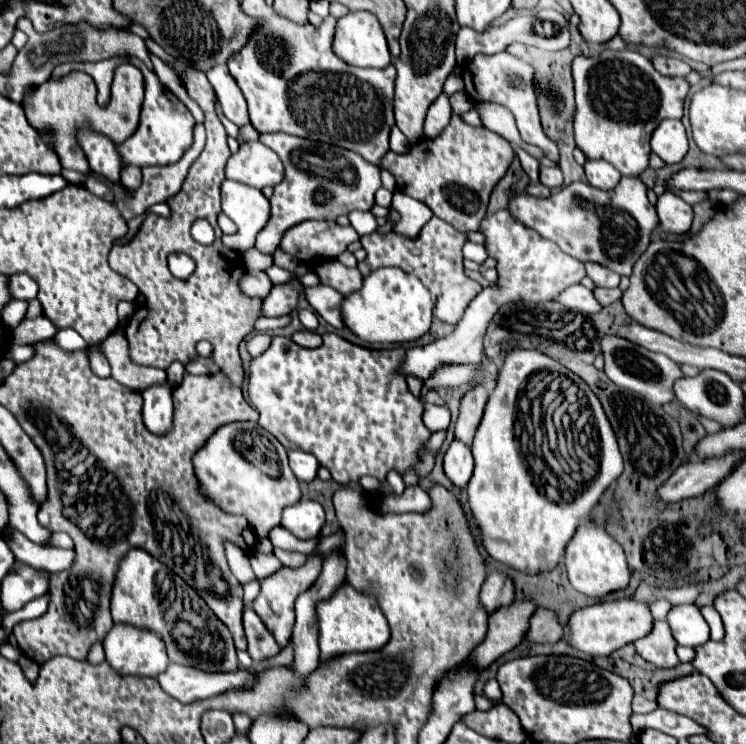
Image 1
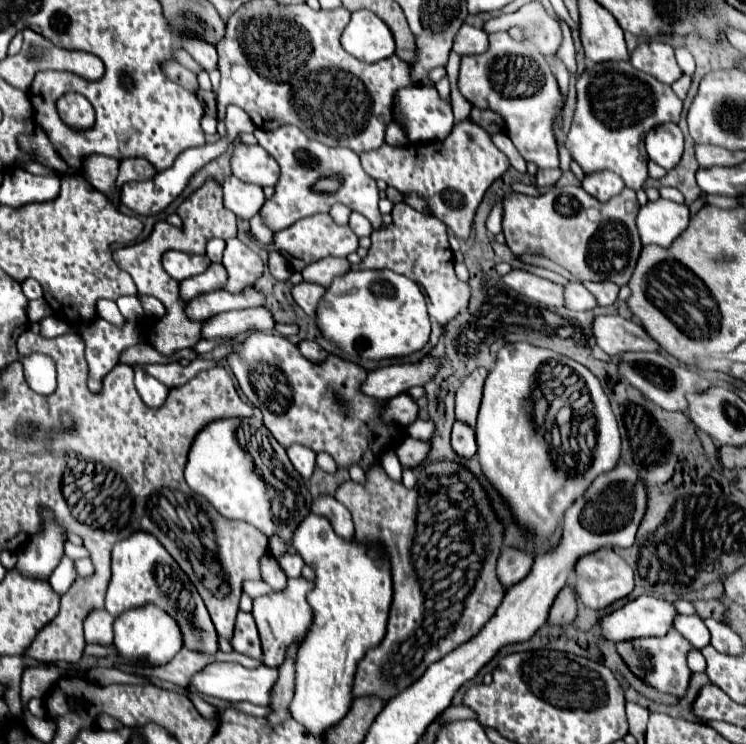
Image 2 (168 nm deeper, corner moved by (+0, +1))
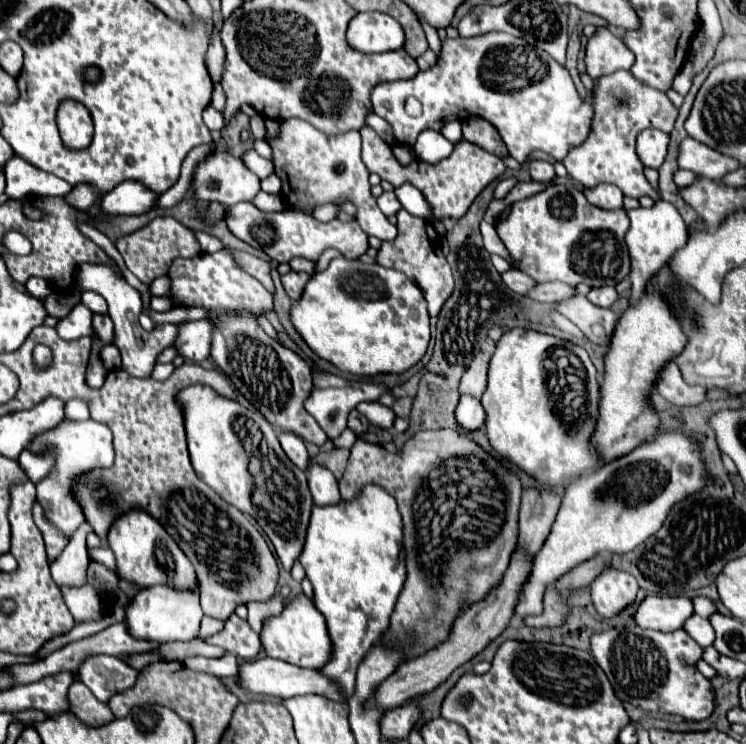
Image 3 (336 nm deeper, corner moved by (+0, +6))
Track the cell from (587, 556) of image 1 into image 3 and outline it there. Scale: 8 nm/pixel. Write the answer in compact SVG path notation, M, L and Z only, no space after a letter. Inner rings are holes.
M605 566L601 576L591 584L591 600L601 616L611 618L635 600L637 590L637 580L629 572Z

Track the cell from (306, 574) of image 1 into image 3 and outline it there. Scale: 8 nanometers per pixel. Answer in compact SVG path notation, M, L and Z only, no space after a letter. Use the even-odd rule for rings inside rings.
M303 592L297 594L297 598L291 600L281 610L281 614L265 618L263 630L261 630L261 644L269 658L279 658L279 660L285 660L285 662L301 666L301 668L323 666L331 654L331 640L327 634L325 618L315 608L313 600L307 598Z

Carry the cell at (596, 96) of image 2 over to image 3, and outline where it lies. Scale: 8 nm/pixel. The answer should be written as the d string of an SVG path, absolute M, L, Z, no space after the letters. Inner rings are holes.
M617 70L613 74L601 76L593 88L593 126L589 138L579 146L573 146L565 156L563 164L567 172L583 186L597 186L599 182L611 182L621 188L625 196L651 196L659 200L659 192L647 182L643 166L637 158L635 138L645 128L673 130L677 120L677 108L667 98L665 92L653 90L643 82L637 82L629 70Z

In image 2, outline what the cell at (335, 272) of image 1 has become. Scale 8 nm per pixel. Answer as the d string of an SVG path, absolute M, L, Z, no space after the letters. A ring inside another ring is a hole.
M325 257L325 259L317 261L317 263L307 265L307 267L301 271L301 275L303 275L303 279L309 281L309 283L317 283L317 285L327 287L327 285L333 281L333 277L337 277L337 275L341 275L341 273L345 273L345 271L349 271L349 261L347 261L347 259Z

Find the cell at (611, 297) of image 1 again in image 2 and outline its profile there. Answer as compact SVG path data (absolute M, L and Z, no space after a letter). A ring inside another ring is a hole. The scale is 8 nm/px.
M565 283L563 287L565 287L567 309L595 309L597 307L593 295L589 295L581 283Z

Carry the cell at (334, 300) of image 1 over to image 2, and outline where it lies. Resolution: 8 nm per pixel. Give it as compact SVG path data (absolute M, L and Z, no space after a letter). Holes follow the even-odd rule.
M297 283L293 285L291 289L291 295L295 299L295 303L309 315L309 317L315 317L315 311L317 311L317 303L321 299L321 295L325 293L325 287L321 285L315 285L315 283Z

